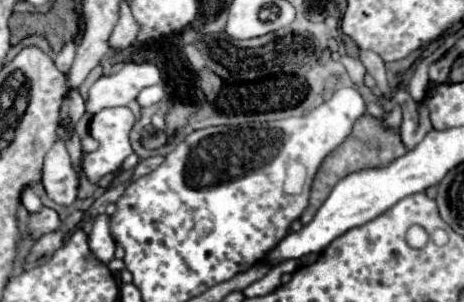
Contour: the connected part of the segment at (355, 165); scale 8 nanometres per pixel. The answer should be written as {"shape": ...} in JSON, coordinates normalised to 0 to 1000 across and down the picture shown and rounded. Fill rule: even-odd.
{"shape":[[[780,381],[780,387],[767,401],[767,414],[763,414],[759,447],[754,447],[733,487],[724,487],[724,493],[698,526],[698,540],[690,546],[690,560],[685,560],[685,573],[681,573],[681,586],[677,586],[677,606],[672,606],[664,692],[659,692],[659,699],[651,705],[651,719],[647,719],[651,738],[659,745],[659,738],[677,719],[677,705],[681,705],[685,685],[703,666],[707,639],[716,632],[716,619],[720,619],[733,593],[741,593],[750,573],[763,573],[763,566],[776,566],[776,560],[789,560],[789,553],[828,553],[828,546],[836,546],[845,526],[853,526],[853,520],[862,520],[862,513],[871,513],[871,507],[875,507],[875,487],[871,487],[866,460],[862,460],[862,434],[858,434],[858,427],[836,427],[836,421],[828,414],[828,401],[815,394],[815,387]]]}

